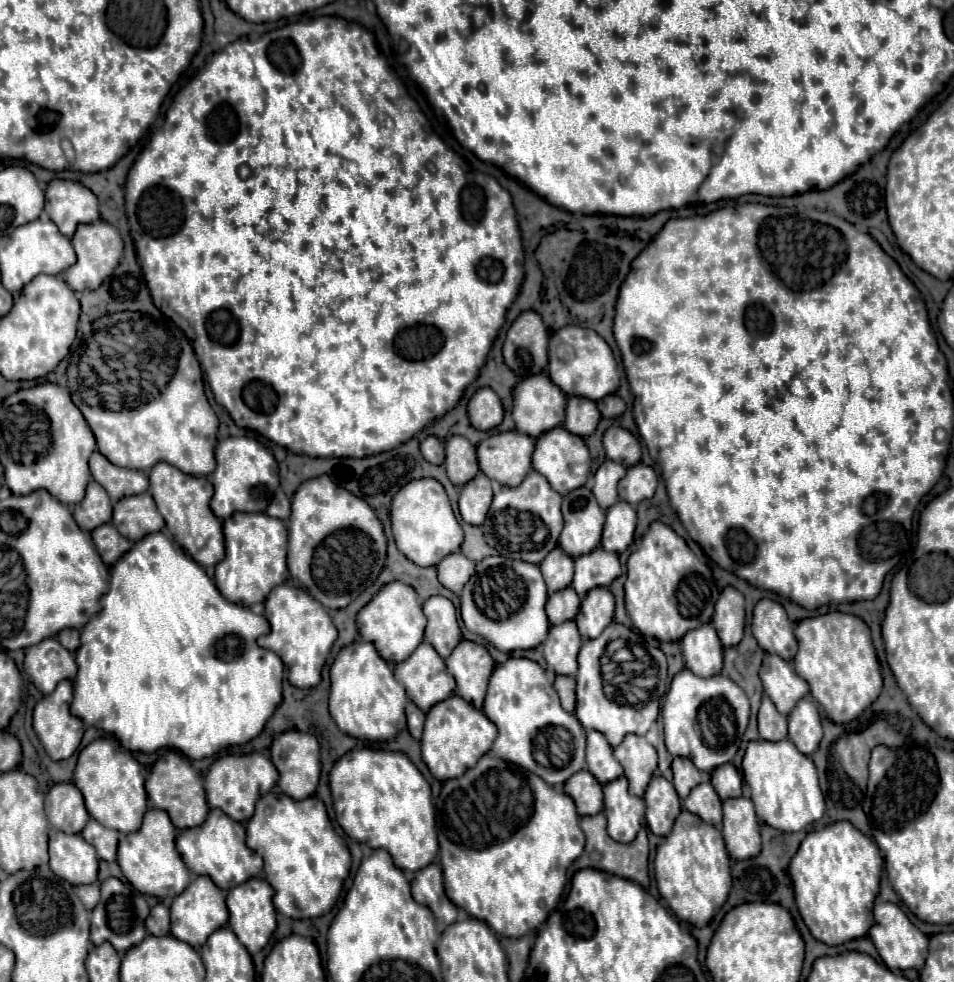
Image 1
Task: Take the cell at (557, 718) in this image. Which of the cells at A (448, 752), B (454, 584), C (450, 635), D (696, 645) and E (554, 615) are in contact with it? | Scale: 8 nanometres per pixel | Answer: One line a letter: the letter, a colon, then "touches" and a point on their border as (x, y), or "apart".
A: touches (492, 724)
B: apart
C: apart
D: apart
E: apart

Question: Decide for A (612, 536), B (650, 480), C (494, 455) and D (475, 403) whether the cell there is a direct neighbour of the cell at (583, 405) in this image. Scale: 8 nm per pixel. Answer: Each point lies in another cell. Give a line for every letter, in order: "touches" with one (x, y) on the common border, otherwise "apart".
A: apart
B: apart
C: apart
D: apart

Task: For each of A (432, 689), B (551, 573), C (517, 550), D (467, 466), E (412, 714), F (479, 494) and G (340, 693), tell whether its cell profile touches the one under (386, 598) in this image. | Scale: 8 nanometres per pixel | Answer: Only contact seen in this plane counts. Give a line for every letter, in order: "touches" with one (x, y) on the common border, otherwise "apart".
A: touches (409, 656)
B: apart
C: apart
D: apart
E: apart
F: apart
G: touches (376, 651)

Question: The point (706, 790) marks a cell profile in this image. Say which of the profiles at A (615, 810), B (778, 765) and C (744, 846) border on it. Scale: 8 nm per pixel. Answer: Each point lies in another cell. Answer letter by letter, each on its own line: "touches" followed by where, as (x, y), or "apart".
A: apart
B: apart
C: touches (722, 815)

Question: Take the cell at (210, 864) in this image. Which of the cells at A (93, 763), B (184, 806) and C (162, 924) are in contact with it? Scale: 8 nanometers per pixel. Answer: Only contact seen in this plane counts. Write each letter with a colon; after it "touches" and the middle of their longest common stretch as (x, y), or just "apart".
A: apart
B: touches (196, 825)
C: apart

